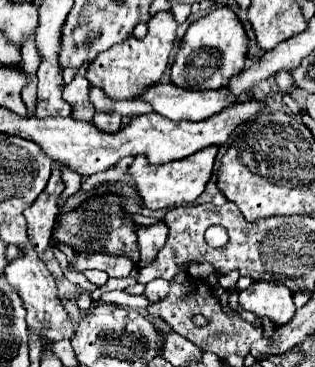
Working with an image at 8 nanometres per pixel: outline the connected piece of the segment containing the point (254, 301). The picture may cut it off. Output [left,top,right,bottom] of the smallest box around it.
[240,281,294,325]

